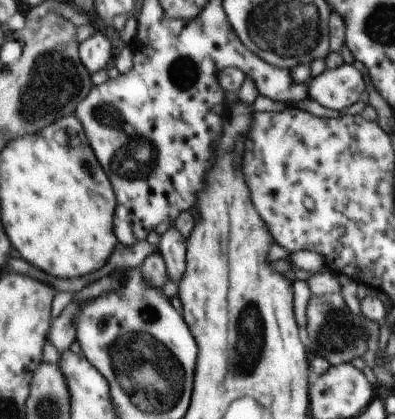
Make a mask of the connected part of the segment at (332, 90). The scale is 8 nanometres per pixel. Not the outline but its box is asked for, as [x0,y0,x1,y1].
[309,64,365,111]

